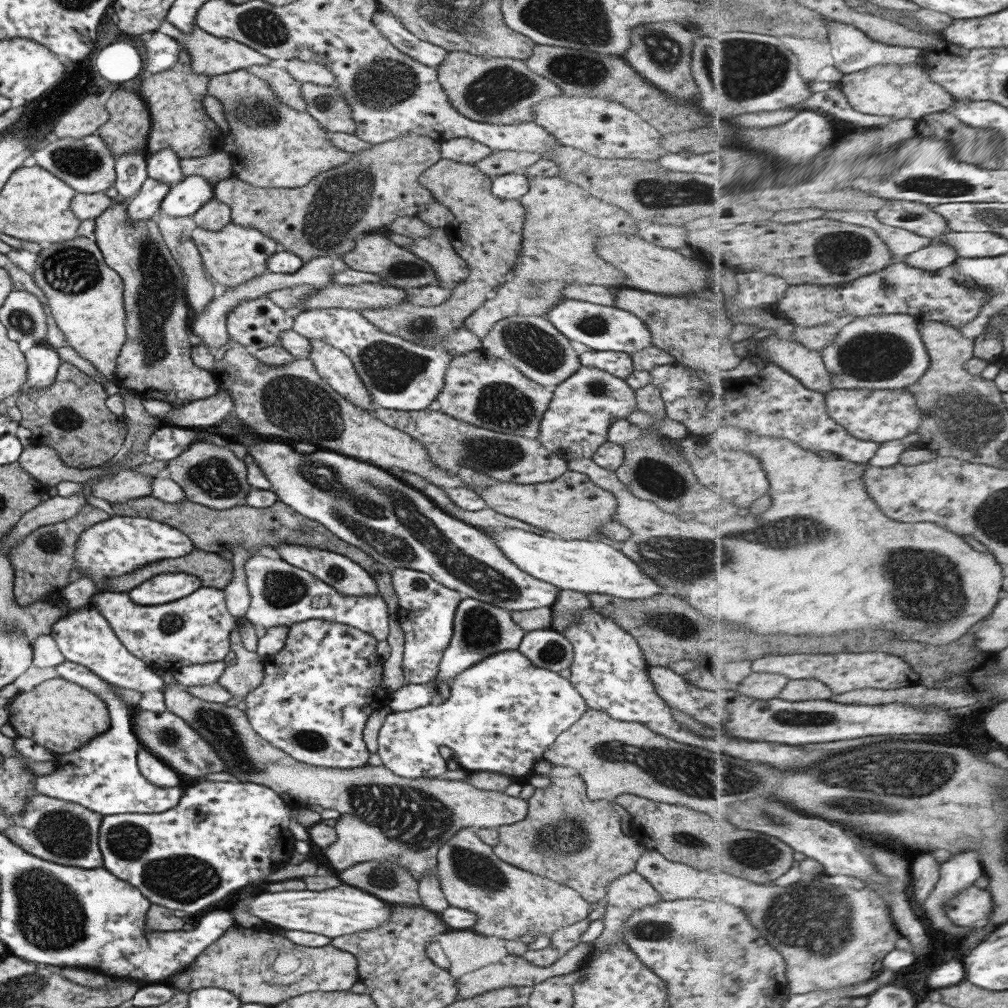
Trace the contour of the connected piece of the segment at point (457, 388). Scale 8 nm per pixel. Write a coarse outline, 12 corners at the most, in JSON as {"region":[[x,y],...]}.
{"region":[[481,349],[453,356],[439,410],[537,440],[552,389]]}

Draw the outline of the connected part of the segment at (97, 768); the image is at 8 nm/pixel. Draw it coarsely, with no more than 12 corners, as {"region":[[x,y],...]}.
{"region":[[85,666],[59,678],[107,707],[105,734],[59,755],[35,792],[101,814],[163,813],[181,787],[138,772],[135,705]]}

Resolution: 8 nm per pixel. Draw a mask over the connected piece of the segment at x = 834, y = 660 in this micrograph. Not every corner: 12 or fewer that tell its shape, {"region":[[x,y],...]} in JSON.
{"region":[[795,654],[751,672],[817,678],[835,694],[921,683],[909,662],[881,654]]}

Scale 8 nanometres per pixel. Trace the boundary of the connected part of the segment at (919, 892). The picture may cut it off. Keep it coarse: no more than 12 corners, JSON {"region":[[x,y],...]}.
{"region":[[921,852],[912,864],[913,897],[921,907],[939,882],[937,858]]}

